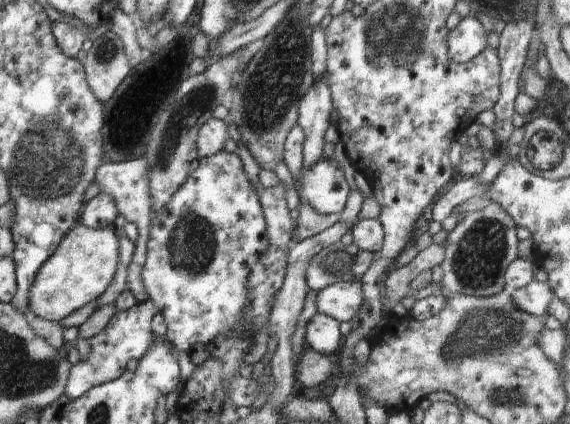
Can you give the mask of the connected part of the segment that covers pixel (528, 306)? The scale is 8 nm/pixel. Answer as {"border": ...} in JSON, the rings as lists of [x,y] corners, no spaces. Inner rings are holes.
{"border":[[[534,279],[528,285],[515,289],[511,298],[519,310],[533,316],[543,316],[548,315],[548,304],[552,296],[552,288],[548,282],[539,282]]]}

